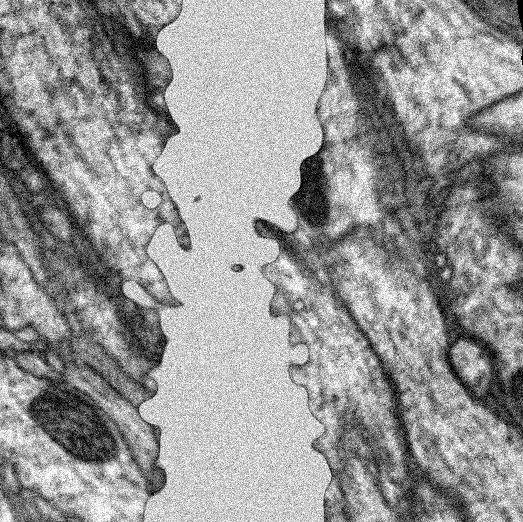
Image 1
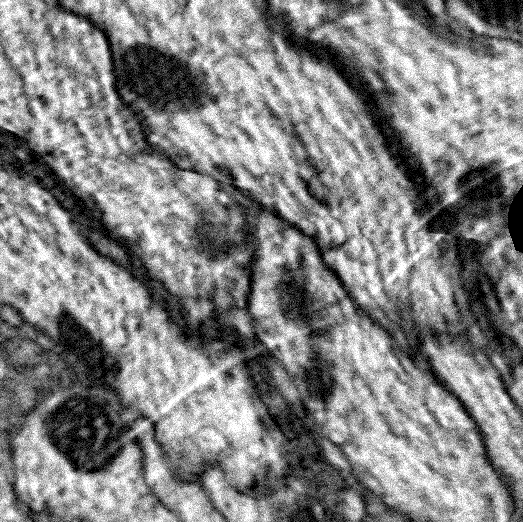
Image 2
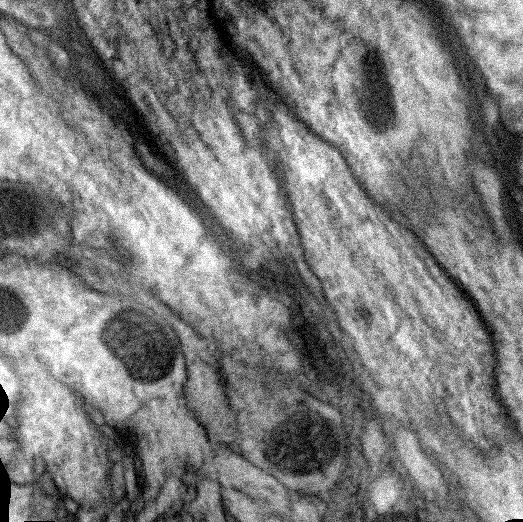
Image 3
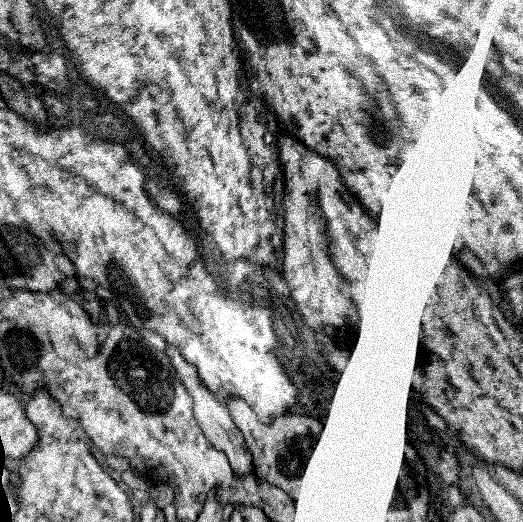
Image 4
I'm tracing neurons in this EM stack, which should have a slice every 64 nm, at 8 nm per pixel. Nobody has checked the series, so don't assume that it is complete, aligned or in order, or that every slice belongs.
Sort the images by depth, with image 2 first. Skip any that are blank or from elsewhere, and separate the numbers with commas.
2, 4, 3, 1

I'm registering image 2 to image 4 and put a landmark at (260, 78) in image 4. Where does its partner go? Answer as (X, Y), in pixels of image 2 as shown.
(161, 133)

